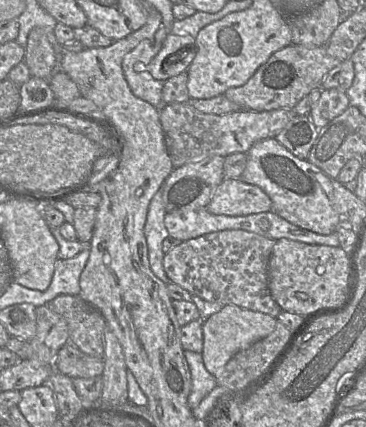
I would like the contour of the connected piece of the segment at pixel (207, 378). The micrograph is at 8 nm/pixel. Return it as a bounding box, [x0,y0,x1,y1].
[184,350,217,409]

